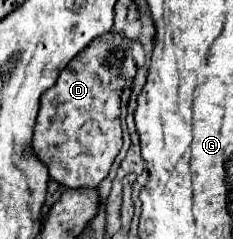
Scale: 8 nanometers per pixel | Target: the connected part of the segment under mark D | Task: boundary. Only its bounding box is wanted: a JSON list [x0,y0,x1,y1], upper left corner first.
[34,33,136,187]

